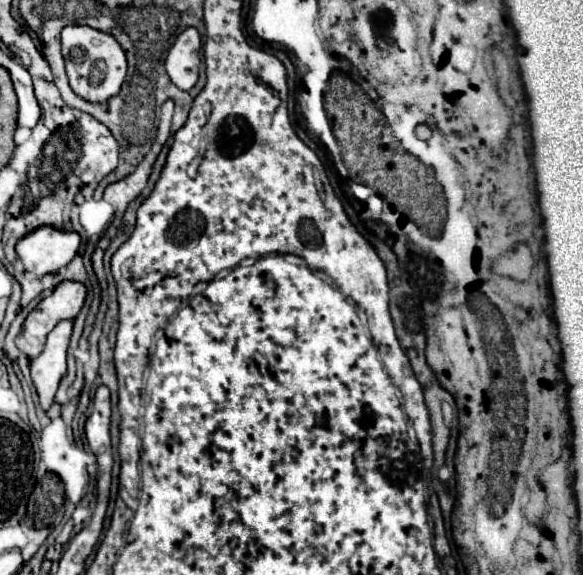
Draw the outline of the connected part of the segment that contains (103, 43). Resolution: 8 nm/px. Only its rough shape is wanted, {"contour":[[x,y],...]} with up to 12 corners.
{"contour":[[61,31],[69,85],[103,103],[121,91],[125,51],[111,35]]}

